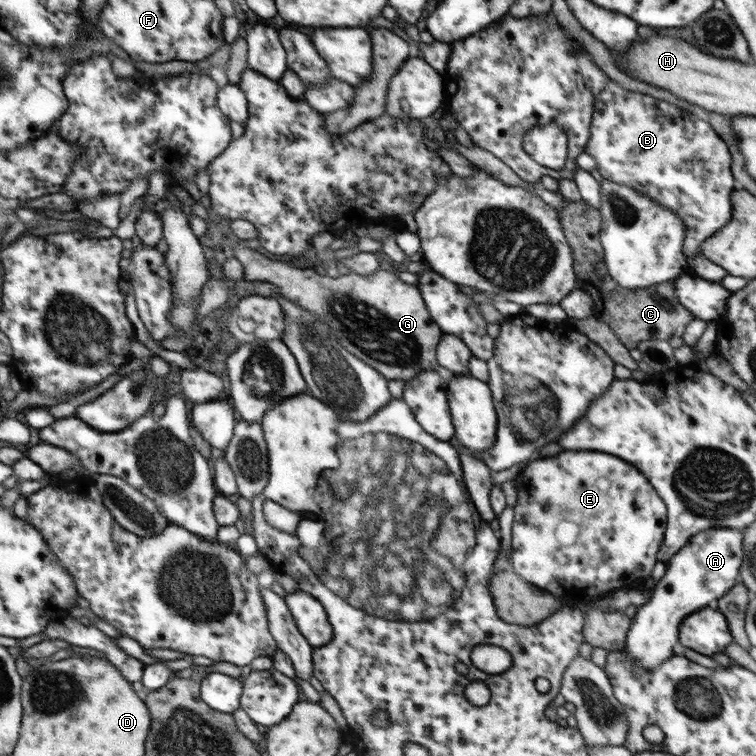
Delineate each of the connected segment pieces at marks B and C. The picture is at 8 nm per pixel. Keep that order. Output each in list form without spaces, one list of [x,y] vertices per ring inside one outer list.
[[[610,80],[596,96],[586,154],[596,160],[599,174],[604,179],[650,196],[660,207],[669,209],[682,220],[686,226],[684,255],[688,258],[702,256],[700,244],[731,222],[733,202],[730,196],[738,187],[731,172],[731,154],[710,123],[686,109],[648,94],[626,90]]]
[[[583,199],[578,202],[565,200],[563,208],[558,211],[565,237],[572,247],[576,289],[591,296],[594,304],[594,316],[605,322],[620,339],[626,348],[637,348],[638,343],[648,339],[668,341],[674,336],[681,336],[689,322],[695,319],[694,314],[684,308],[674,291],[675,280],[643,290],[622,289],[617,286],[608,274],[604,262],[604,250],[599,240],[601,213],[588,205]]]

